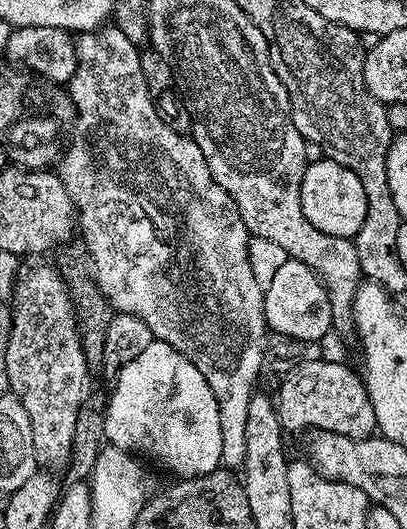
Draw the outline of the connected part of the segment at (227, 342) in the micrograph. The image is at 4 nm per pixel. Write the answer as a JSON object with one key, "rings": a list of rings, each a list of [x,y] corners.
{"rings":[[[106,25],[95,31],[82,31],[76,36],[75,42],[77,44],[77,68],[75,73],[70,77],[67,90],[71,101],[73,102],[73,109],[75,112],[75,126],[71,131],[71,138],[68,140],[67,146],[64,148],[63,154],[56,164],[55,173],[63,181],[63,185],[67,189],[67,193],[73,202],[73,209],[76,215],[75,223],[79,228],[79,235],[85,241],[86,247],[89,250],[92,259],[92,270],[95,272],[96,290],[100,294],[100,298],[105,300],[113,308],[114,312],[122,315],[134,315],[139,317],[139,321],[143,321],[143,325],[147,325],[147,329],[151,329],[154,339],[162,339],[167,345],[171,345],[179,353],[183,353],[187,357],[187,361],[191,361],[191,365],[195,365],[195,369],[199,369],[199,373],[203,373],[203,377],[207,381],[207,385],[211,385],[211,393],[215,393],[215,401],[219,405],[219,433],[223,433],[223,453],[221,454],[221,467],[225,469],[241,469],[244,468],[245,458],[247,457],[247,405],[251,405],[251,397],[255,393],[253,387],[259,383],[259,376],[261,375],[261,366],[265,360],[265,352],[267,350],[267,342],[265,343],[265,335],[267,336],[267,328],[265,325],[265,297],[262,289],[259,287],[254,273],[251,273],[251,263],[248,260],[248,243],[251,238],[248,229],[243,225],[243,217],[239,217],[239,209],[235,205],[235,201],[231,201],[231,197],[226,191],[220,187],[215,181],[215,177],[211,177],[211,169],[207,169],[207,157],[203,157],[203,149],[199,149],[199,145],[189,135],[180,135],[175,133],[166,125],[166,123],[159,117],[159,113],[153,104],[151,93],[147,89],[147,81],[143,77],[143,69],[141,68],[141,51],[139,47],[127,41],[123,33],[119,31],[114,25]]]}

